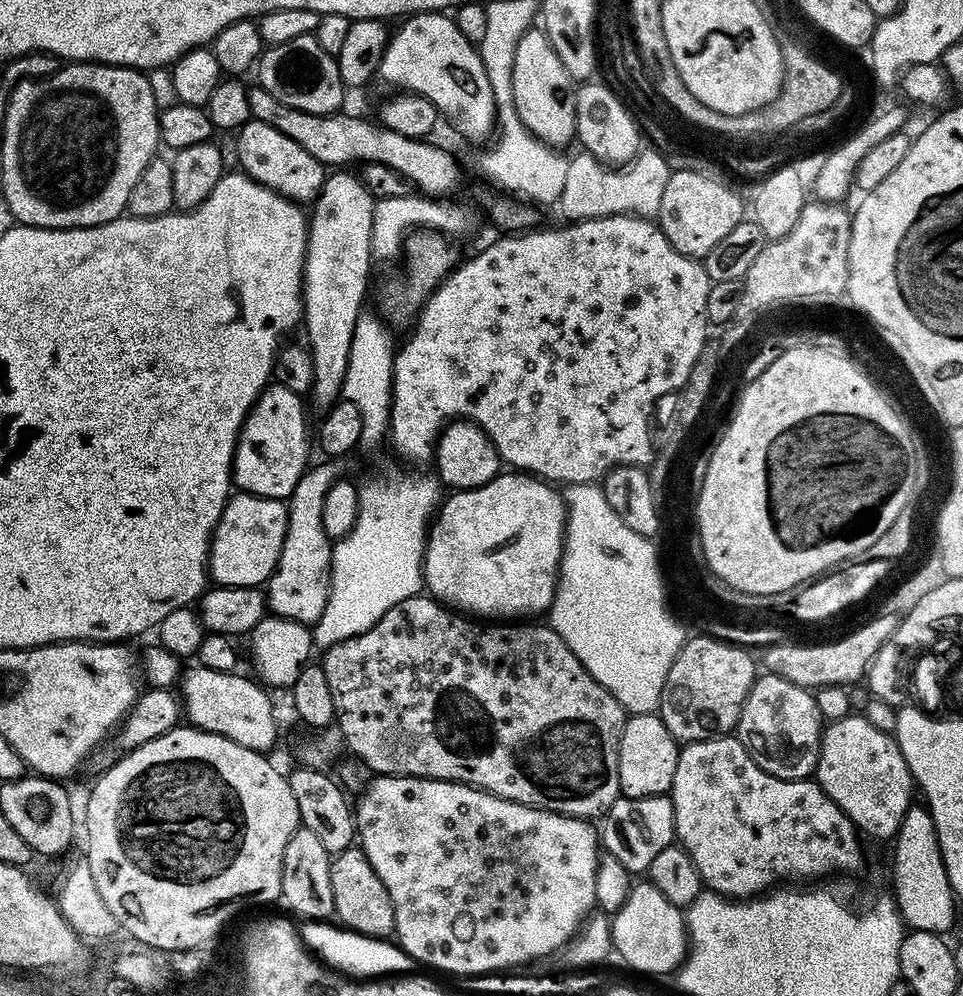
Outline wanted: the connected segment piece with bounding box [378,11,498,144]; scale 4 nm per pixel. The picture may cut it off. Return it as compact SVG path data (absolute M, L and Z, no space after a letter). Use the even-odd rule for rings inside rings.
M443 11L417 12L405 19L400 29L391 33L389 42L381 58L378 76L386 83L393 84L393 89L417 92L425 96L436 107L441 117L448 116L452 128L464 140L473 140L480 144L488 135L491 137L498 128L496 115L496 99L490 86L490 78L486 78L486 66L482 66L479 47L471 44L458 30L455 19Z

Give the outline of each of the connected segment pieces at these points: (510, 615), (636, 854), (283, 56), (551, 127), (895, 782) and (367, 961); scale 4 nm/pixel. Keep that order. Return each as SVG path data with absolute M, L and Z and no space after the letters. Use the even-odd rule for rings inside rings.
M508 470L505 471L503 474L496 476L490 482L486 482L482 486L478 486L477 488L466 488L463 490L456 490L451 493L452 497L449 498L448 501L445 499L443 503L439 505L438 511L435 513L434 519L431 521L430 527L426 533L426 539L424 542L424 558L422 561L422 584L425 589L435 599L439 600L441 604L461 613L467 614L469 617L472 618L487 618L489 621L492 622L516 622L519 621L521 618L536 618L539 612L547 613L552 606L552 599L556 597L556 585L558 583L558 577L560 575L560 566L562 563L562 555L564 549L564 530L566 527L566 506L563 502L563 497L561 493L558 491L555 492L557 489L553 487L551 483L545 482L543 479L537 478L531 474L521 474L519 471L516 470Z
M621 794L612 803L610 810L604 813L602 823L604 828L602 824L598 835L603 851L618 858L618 862L622 862L622 866L626 866L626 870L633 874L647 873L654 857L676 840L674 806L668 794L646 798L630 798Z
M316 35L293 38L282 46L265 47L258 61L259 87L270 90L278 102L306 110L306 114L331 116L339 113L344 104L346 87L339 73L337 57L326 54Z
M543 30L528 31L518 42L518 50L514 50L512 93L518 118L522 118L528 132L537 136L544 144L564 146L560 144L573 143L576 134L576 88L572 75L566 70L566 66L562 66L562 58L554 54L554 46L550 46Z
M849 714L825 725L814 778L863 835L891 839L914 804L912 772L895 737L856 715Z
M308 922L303 926L305 927L302 928L303 943L325 965L331 966L341 973L351 974L356 978L384 978L389 974L411 973L408 971L414 967L412 957L403 948L387 939L362 936L358 932L351 931L343 926L337 926L332 922Z

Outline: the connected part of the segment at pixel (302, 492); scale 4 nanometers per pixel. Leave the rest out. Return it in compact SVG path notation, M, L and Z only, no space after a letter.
M324 463L328 464L308 468L286 501L288 525L286 538L282 542L282 554L272 576L266 581L268 612L309 626L315 626L322 618L332 585L334 544L322 526L322 502L326 502L326 494L338 479L338 472L332 465L335 463Z

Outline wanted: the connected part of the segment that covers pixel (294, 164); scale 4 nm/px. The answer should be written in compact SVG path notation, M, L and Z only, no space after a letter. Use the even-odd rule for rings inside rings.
M247 120L235 133L236 156L240 159L239 171L254 182L274 190L279 196L297 202L315 201L320 195L326 179L326 168L313 158L311 154L302 150L294 138L286 138L282 130L274 130L274 126L266 126L266 122Z

